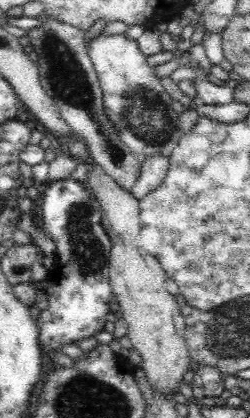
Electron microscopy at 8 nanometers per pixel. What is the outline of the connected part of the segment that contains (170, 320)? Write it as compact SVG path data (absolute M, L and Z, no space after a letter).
M91 162L91 168L93 168L93 172L87 178L87 186L93 190L93 196L97 199L98 204L101 205L101 225L111 236L111 243L113 243L110 256L110 281L112 293L117 297L120 311L123 313L122 320L128 325L126 335L141 357L139 366L143 369L145 380L151 385L151 389L157 395L165 397L165 399L169 395L174 398L180 392L183 377L189 370L188 368L192 361L190 350L186 346L184 337L186 323L180 304L175 301L175 296L170 295L165 289L167 276L161 269L160 262L150 256L141 245L139 201L132 194L126 192L125 189L120 188L105 171L95 170L95 162Z

